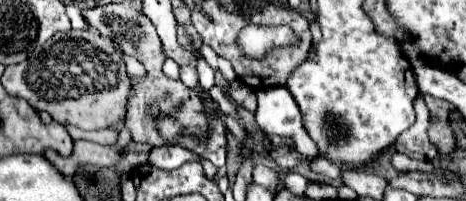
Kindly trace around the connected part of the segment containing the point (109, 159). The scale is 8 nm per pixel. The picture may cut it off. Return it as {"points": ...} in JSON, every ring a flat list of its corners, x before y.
{"points":[[123,125,121,135,115,145,101,145,99,143,79,139,74,141,73,153,70,157,62,157,51,149,45,151,45,157,50,161,63,175,68,176,74,173,79,165,115,165,121,157,121,149,131,141,131,133]]}

